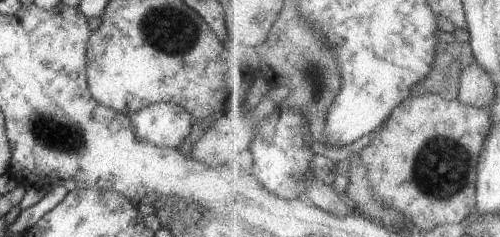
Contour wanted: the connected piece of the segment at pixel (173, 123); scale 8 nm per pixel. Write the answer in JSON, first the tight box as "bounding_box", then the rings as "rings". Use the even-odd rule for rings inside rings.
{"bounding_box":[130,103,199,148],"rings":[[[168,103],[150,105],[130,116],[136,135],[150,145],[178,148],[191,133],[192,126],[199,124],[182,107]]]}

